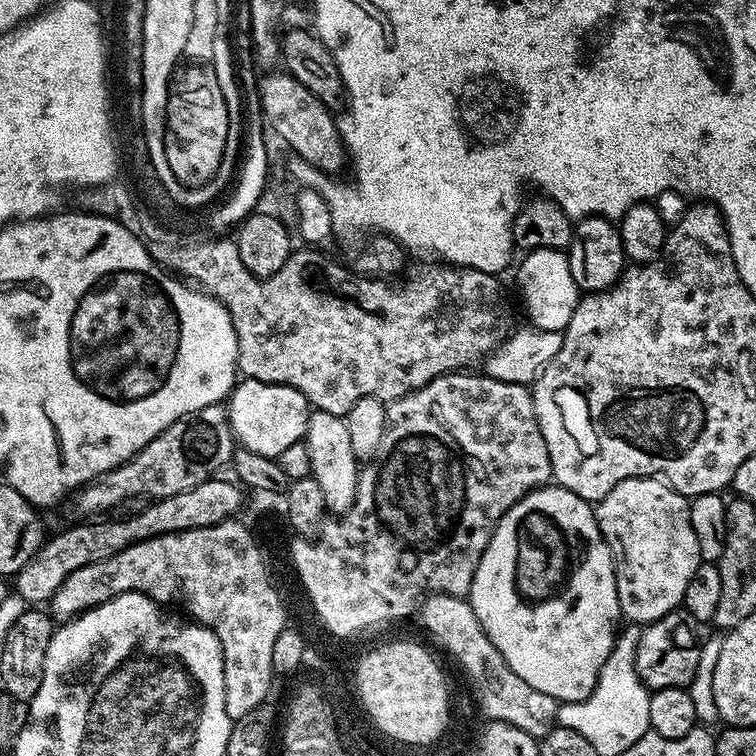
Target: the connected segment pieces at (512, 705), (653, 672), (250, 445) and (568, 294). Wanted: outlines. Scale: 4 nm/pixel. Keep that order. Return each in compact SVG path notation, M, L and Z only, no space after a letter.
M429 594L419 605L419 616L421 626L460 663L461 670L472 679L476 700L489 721L501 720L510 726L518 726L518 730L526 730L526 734L537 738L550 734L557 727L558 701L550 694L534 690L534 686L526 686L526 682L510 670L506 658L502 658L494 642L490 642L486 630L482 630L482 622L478 622L471 603L465 597Z
M677 610L658 618L653 624L643 625L636 647L638 678L649 690L687 688L698 670L701 637L696 637L698 621L689 612Z
M241 379L227 401L228 424L235 443L243 451L278 458L282 450L301 443L308 429L310 405L296 388L267 384L261 380Z
M536 248L527 251L518 268L516 282L527 320L533 327L561 332L573 317L580 291L570 273L567 253L557 248Z

